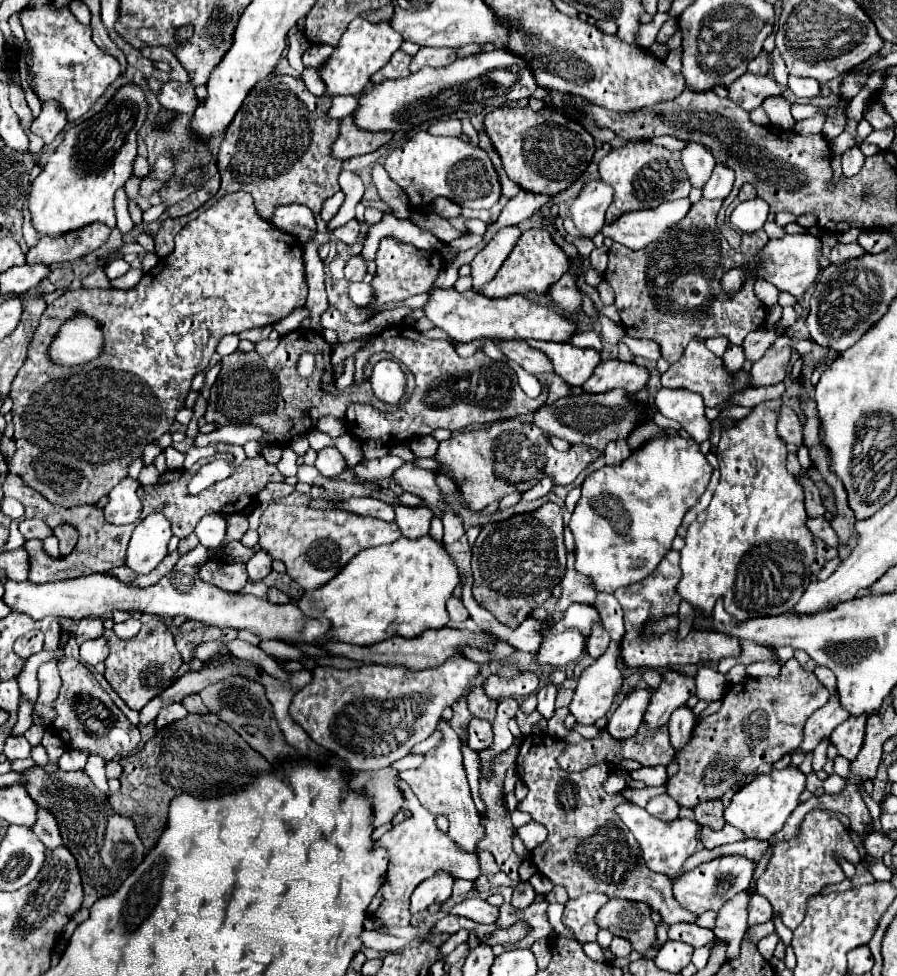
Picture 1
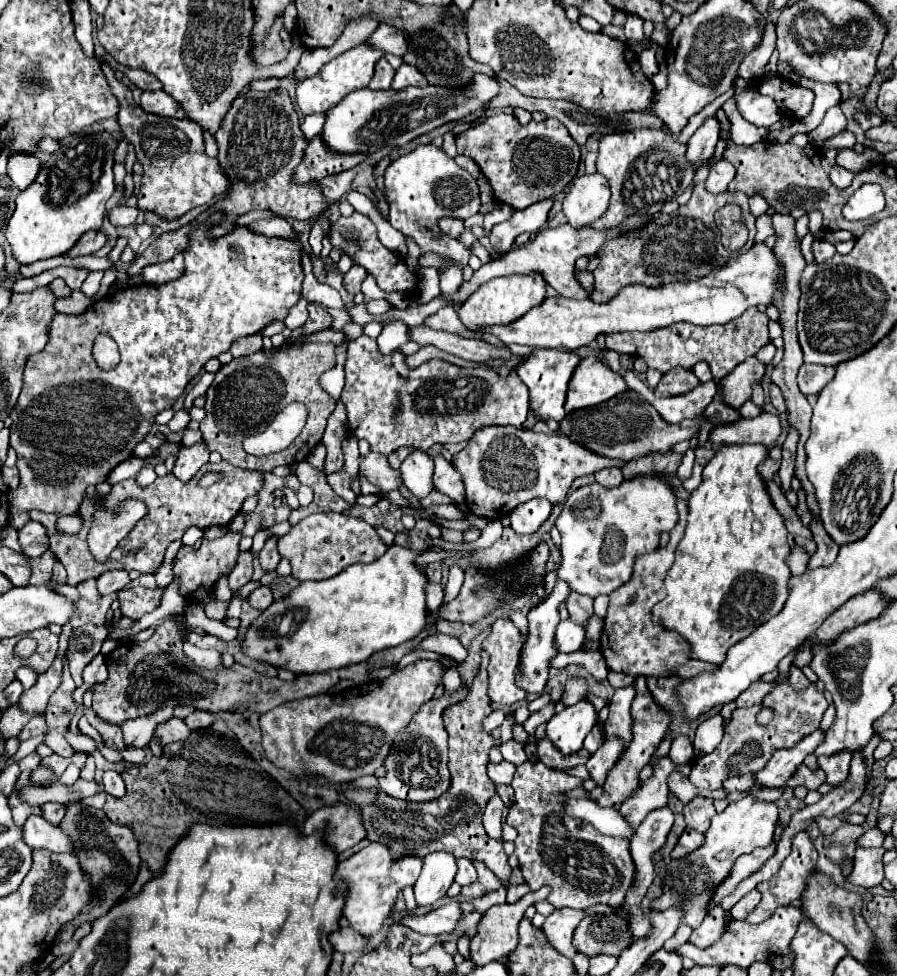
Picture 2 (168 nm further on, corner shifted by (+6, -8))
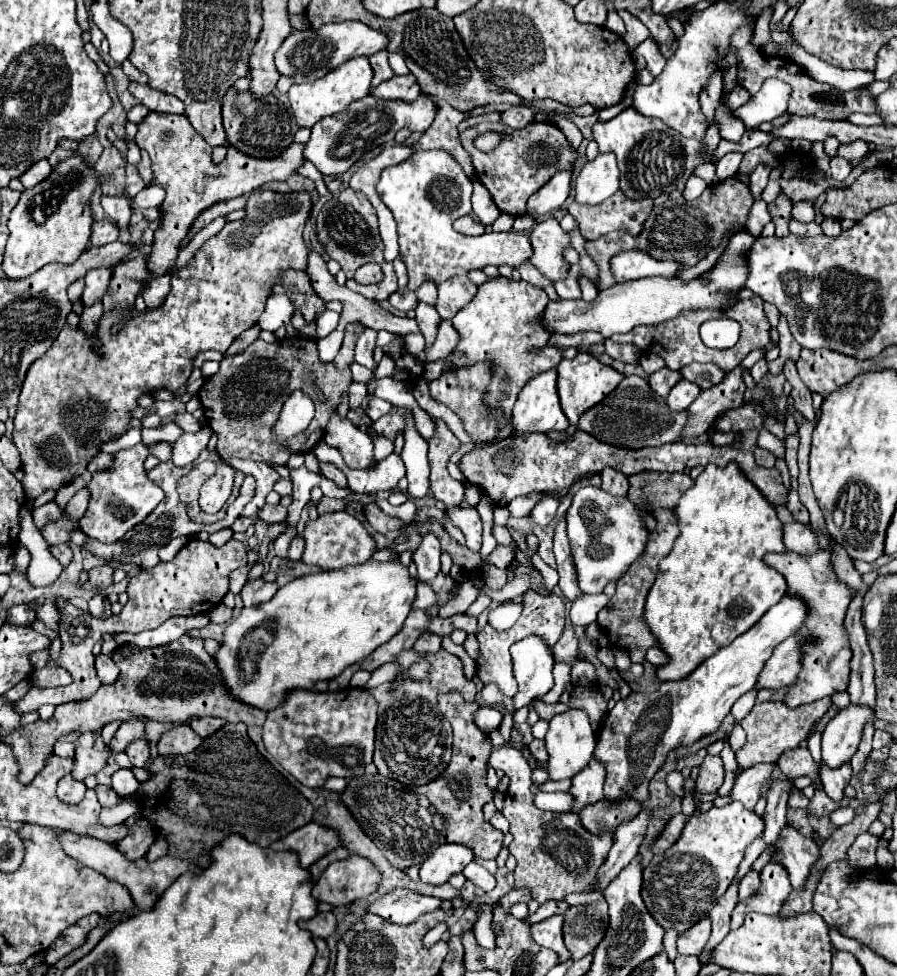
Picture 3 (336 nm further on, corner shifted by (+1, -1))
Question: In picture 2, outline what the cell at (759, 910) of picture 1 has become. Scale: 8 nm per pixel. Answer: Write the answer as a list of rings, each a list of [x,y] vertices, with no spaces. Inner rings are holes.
[[[758,889],[750,891],[748,895],[744,895],[744,897],[730,909],[732,919],[744,919],[748,913],[754,911],[754,907],[758,905],[758,901],[760,901],[760,891],[758,891]]]

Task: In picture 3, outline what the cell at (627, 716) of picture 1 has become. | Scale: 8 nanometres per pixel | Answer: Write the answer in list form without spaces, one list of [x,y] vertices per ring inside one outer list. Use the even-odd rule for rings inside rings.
[[[595,756],[577,776],[573,776],[573,786],[569,790],[577,798],[577,808],[573,808],[573,812],[579,812],[585,804],[593,804],[603,798],[605,776],[605,764]]]

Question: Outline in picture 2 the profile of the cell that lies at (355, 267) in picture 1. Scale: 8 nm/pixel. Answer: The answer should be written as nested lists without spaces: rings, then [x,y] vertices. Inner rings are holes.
[[[354,265],[354,267],[344,275],[344,287],[346,287],[346,291],[350,289],[352,295],[360,293],[360,285],[362,285],[364,279],[366,279],[366,269]]]

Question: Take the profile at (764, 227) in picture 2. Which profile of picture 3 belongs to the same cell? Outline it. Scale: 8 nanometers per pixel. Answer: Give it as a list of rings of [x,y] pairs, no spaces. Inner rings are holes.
[[[755,200],[753,208],[751,208],[751,216],[747,220],[747,230],[749,234],[753,234],[755,238],[761,234],[761,230],[765,228],[765,224],[771,222],[771,214],[767,210],[767,202],[765,200]]]

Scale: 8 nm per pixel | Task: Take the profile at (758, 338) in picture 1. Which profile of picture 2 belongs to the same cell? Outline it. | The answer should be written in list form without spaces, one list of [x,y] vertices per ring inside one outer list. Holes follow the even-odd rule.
[[[626,391],[622,395],[616,395],[616,397],[600,403],[598,407],[580,409],[580,411],[566,415],[560,421],[558,433],[568,435],[572,441],[584,445],[586,449],[590,449],[598,455],[630,461],[630,459],[638,459],[638,457],[644,457],[650,453],[668,453],[676,443],[696,437],[700,431],[700,423],[704,419],[708,419],[712,423],[712,427],[716,427],[716,423],[734,423],[736,419],[740,419],[740,413],[736,409],[724,405],[720,395],[716,393],[712,403],[706,407],[706,411],[700,413],[700,417],[684,419],[676,425],[670,425],[670,423],[664,423],[664,419],[660,419],[658,411],[642,395],[638,395],[636,391]]]

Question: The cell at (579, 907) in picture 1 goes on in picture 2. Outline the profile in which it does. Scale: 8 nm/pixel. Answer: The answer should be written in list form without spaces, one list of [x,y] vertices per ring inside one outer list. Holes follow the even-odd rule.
[[[556,909],[550,917],[546,917],[544,925],[540,927],[548,943],[552,943],[552,947],[556,947],[556,951],[560,951],[568,959],[576,955],[576,949],[572,947],[572,935],[582,917],[584,911],[578,909]]]

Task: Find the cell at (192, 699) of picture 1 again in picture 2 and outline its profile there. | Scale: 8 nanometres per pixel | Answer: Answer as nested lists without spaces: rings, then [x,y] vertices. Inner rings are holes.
[[[194,711],[184,721],[192,731],[198,731],[198,729],[208,729],[214,723],[214,715],[208,711]]]

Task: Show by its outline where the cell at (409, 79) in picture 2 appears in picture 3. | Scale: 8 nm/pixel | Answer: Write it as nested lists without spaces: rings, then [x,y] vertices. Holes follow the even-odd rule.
[[[403,74],[403,76],[393,76],[379,84],[375,90],[371,90],[373,96],[381,100],[415,100],[421,94],[421,86],[413,74]]]

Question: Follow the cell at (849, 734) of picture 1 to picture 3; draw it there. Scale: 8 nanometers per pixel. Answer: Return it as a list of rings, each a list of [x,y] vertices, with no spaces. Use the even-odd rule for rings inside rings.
[[[821,762],[821,784],[833,800],[843,798],[843,790],[849,784],[849,780],[851,780],[851,764],[849,762],[845,762],[839,768],[829,768],[825,762]]]

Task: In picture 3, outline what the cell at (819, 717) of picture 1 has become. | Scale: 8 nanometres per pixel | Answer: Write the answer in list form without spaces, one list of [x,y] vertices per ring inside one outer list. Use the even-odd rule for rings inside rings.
[[[757,764],[753,768],[747,768],[743,770],[737,780],[735,780],[735,786],[731,790],[731,798],[733,800],[739,800],[745,804],[745,808],[753,808],[759,798],[763,796],[763,786],[769,786],[771,784],[771,774],[775,770],[777,764]]]

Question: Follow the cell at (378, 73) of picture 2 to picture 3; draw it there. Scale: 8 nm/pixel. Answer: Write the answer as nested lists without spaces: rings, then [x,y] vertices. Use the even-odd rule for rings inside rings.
[[[377,52],[377,54],[369,56],[369,62],[371,62],[373,72],[375,72],[371,88],[377,88],[381,82],[385,82],[385,80],[389,80],[393,76],[393,70],[391,70],[391,66],[387,62],[387,52]]]

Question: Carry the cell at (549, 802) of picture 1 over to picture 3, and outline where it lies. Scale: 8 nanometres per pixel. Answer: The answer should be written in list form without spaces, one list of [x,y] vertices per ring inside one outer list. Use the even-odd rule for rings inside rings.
[[[501,748],[495,750],[493,756],[489,758],[491,766],[503,770],[511,784],[509,790],[505,794],[505,808],[503,814],[509,820],[511,828],[509,832],[513,834],[513,842],[509,844],[509,852],[517,858],[517,868],[515,868],[515,888],[529,888],[533,900],[537,900],[539,904],[543,904],[545,900],[563,900],[567,894],[573,892],[591,892],[597,884],[599,884],[599,868],[605,864],[607,860],[607,850],[611,850],[613,846],[613,832],[605,830],[603,834],[593,834],[589,832],[581,820],[579,814],[559,814],[559,812],[543,812],[535,806],[533,802],[533,794],[531,794],[531,770],[529,764],[521,758],[519,750],[513,748]]]

